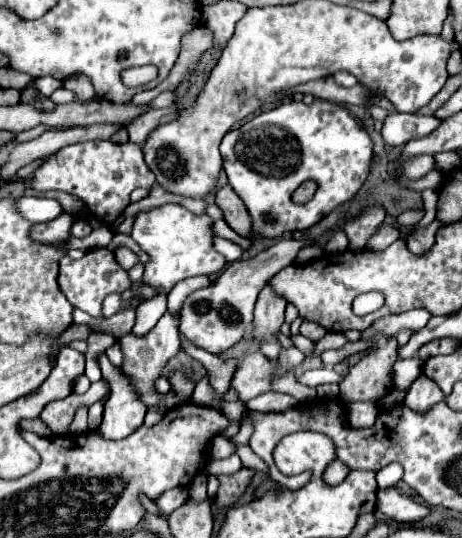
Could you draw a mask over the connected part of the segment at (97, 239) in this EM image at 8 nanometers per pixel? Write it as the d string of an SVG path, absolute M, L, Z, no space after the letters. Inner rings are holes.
M97 228L97 230L93 230L87 238L81 238L81 240L77 240L77 238L71 236L69 248L79 248L79 250L87 252L87 250L93 250L93 248L103 248L103 246L107 246L111 238L113 238L111 228Z

